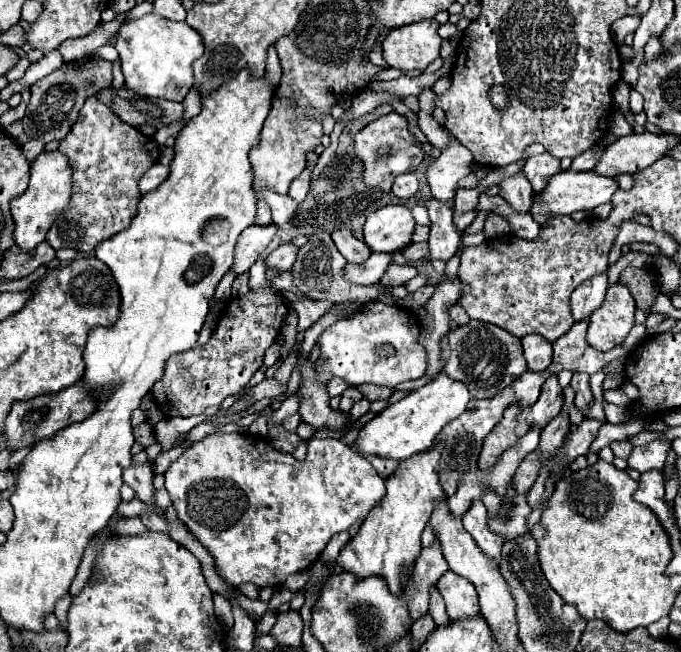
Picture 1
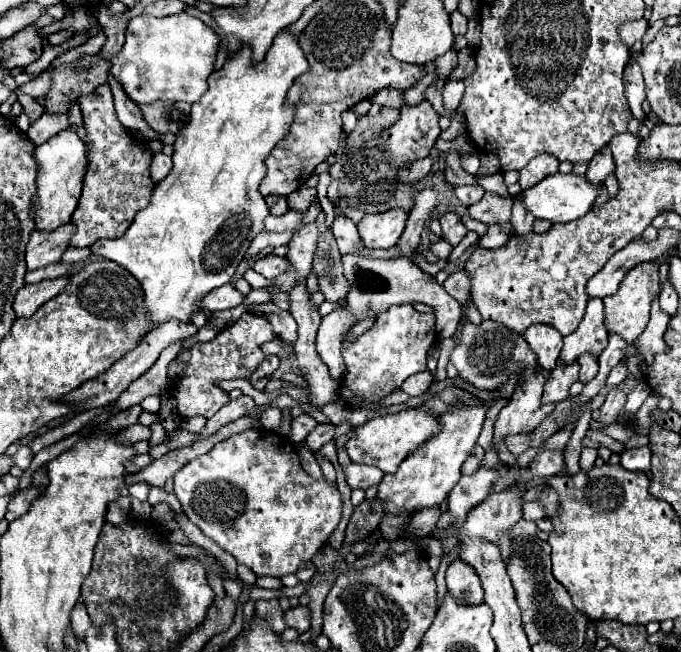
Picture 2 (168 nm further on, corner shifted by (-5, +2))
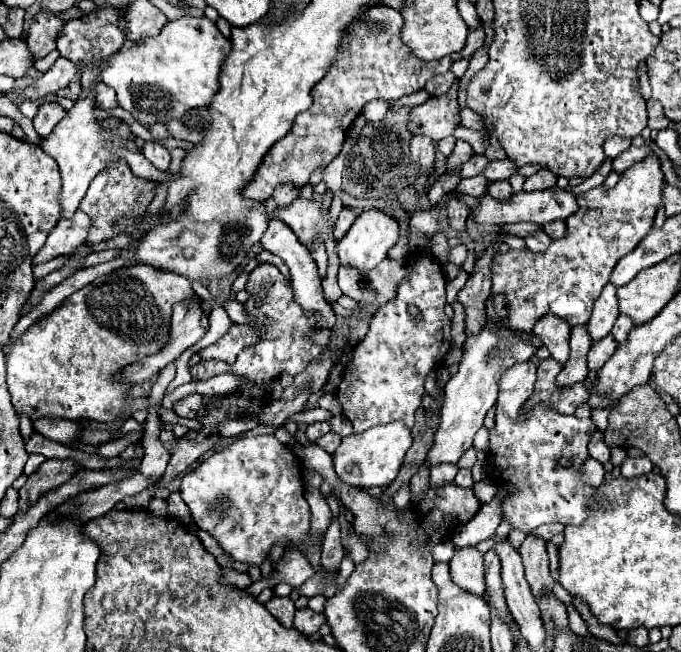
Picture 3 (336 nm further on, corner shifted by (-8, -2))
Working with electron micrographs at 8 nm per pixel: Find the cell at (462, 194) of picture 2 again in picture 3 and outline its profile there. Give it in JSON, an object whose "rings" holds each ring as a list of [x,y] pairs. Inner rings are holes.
{"rings":[[[478,174],[478,176],[474,176],[474,178],[464,178],[460,184],[458,184],[458,192],[460,194],[470,194],[470,196],[476,196],[476,198],[480,198],[484,192],[486,192],[486,186],[488,186],[488,180],[482,176],[482,174]]]}

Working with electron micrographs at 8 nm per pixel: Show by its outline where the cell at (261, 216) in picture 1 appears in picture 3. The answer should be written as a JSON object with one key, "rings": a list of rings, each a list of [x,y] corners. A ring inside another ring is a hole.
{"rings":[[[282,186],[282,188],[276,188],[274,190],[274,196],[272,196],[278,204],[278,208],[288,208],[292,204],[292,200],[298,198],[298,188],[290,188],[290,186]]]}

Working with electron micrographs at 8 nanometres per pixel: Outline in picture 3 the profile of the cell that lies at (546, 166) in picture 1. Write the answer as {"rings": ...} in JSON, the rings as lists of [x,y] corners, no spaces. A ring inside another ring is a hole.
{"rings":[[[542,168],[542,170],[538,170],[536,174],[532,174],[530,178],[526,178],[524,190],[526,190],[526,192],[546,190],[546,188],[550,188],[550,186],[556,186],[556,180],[558,180],[558,176],[556,176],[552,170]]]}

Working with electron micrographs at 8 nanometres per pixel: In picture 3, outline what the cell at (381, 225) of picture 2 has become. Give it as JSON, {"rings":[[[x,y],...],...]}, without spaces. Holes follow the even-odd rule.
{"rings":[[[364,212],[356,218],[350,232],[338,242],[338,256],[342,264],[356,268],[376,268],[388,250],[398,242],[400,226],[384,212]]]}

